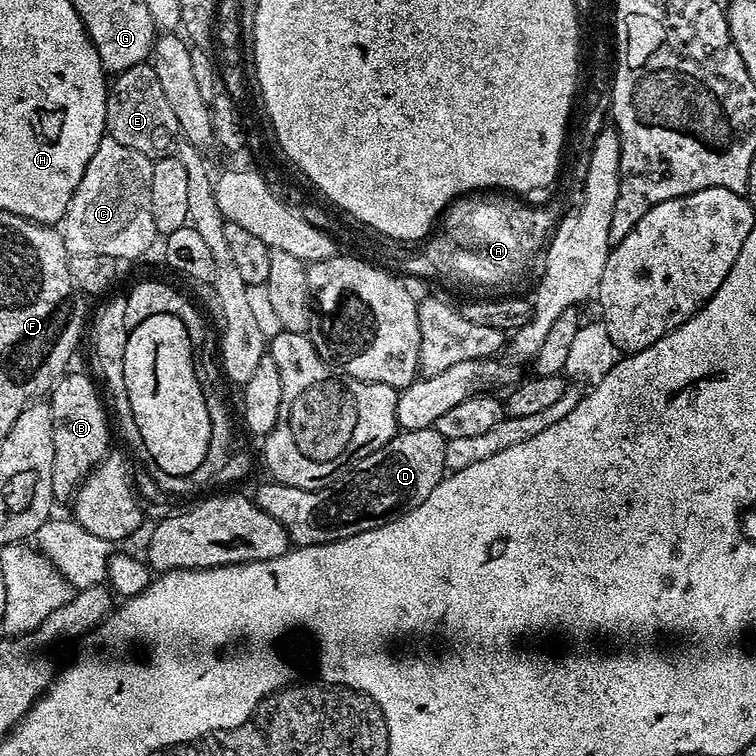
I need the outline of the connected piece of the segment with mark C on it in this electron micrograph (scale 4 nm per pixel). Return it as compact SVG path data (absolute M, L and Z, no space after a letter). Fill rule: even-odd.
M104 135L102 142L98 142L98 150L94 150L94 158L86 162L86 174L82 174L82 182L78 184L78 190L74 192L74 198L70 202L68 212L62 221L62 231L64 234L64 245L69 256L81 256L90 254L91 256L109 256L117 262L124 260L136 260L139 256L144 256L152 248L152 243L157 243L158 233L154 226L154 214L150 214L150 174L152 173L152 159L146 154L138 154L138 150L130 150L130 146L122 146L114 137Z

